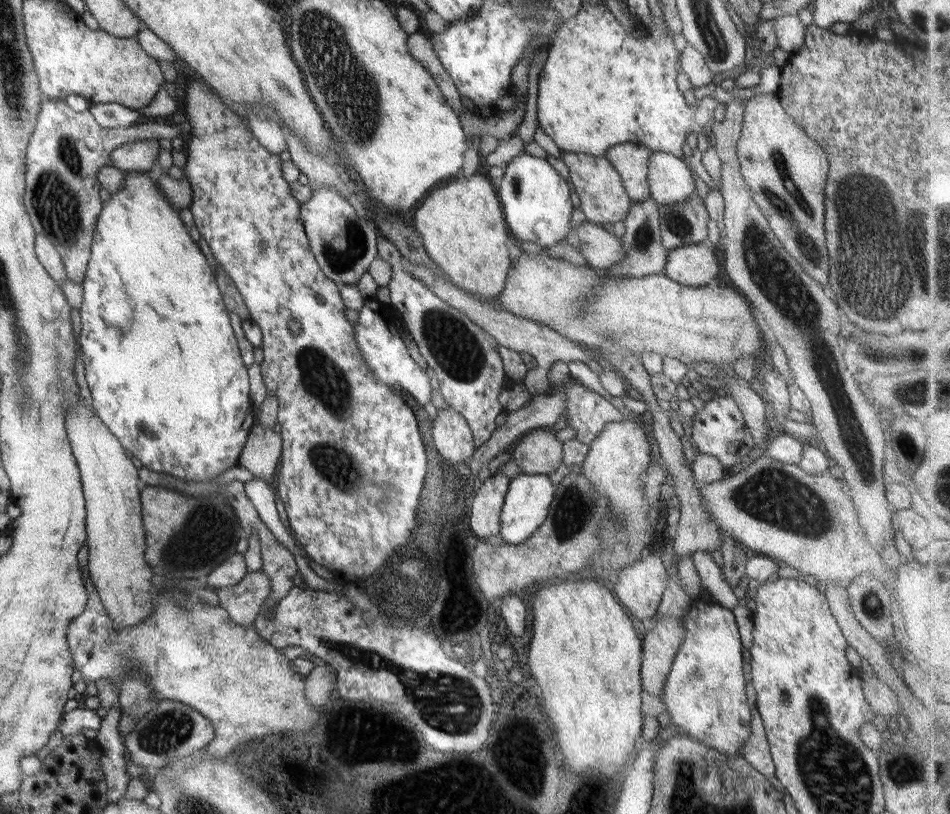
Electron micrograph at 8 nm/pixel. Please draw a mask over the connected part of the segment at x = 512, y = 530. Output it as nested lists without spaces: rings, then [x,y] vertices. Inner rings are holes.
[[[520,473],[509,482],[503,511],[501,512],[501,535],[506,543],[522,544],[538,530],[546,520],[550,505],[553,504],[555,491],[549,475]]]

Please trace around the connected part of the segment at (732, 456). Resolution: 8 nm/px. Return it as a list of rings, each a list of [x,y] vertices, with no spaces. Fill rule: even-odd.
[[[728,395],[725,398],[713,396],[712,400],[704,404],[702,410],[696,412],[692,439],[699,453],[716,457],[724,467],[740,464],[754,447],[754,438],[743,415],[736,402]]]

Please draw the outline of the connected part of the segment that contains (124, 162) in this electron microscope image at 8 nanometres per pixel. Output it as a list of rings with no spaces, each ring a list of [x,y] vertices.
[[[153,136],[153,138],[147,138],[147,140],[138,140],[123,144],[111,152],[111,166],[116,167],[118,171],[124,172],[150,172],[152,166],[155,164],[154,161],[158,159],[162,142],[166,141],[159,138],[159,136]]]

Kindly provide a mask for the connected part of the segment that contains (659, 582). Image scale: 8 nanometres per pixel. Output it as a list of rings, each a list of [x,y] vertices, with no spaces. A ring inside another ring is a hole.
[[[646,552],[636,563],[619,571],[614,580],[614,596],[629,616],[646,620],[656,616],[668,583],[662,559]]]

